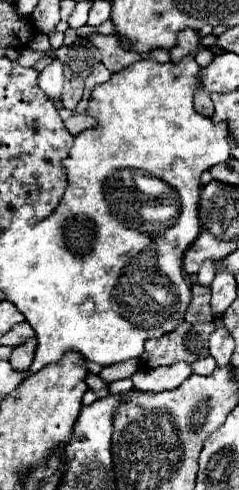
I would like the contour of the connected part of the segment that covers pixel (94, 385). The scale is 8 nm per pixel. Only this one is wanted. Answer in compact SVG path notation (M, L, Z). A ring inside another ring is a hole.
M88 374L86 384L88 384L88 388L96 394L96 398L104 398L104 396L110 394L110 392L108 392L108 384L106 384L102 378L98 378L96 374Z

